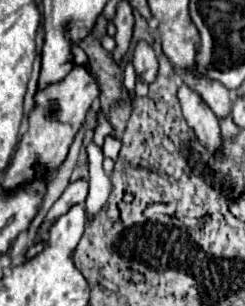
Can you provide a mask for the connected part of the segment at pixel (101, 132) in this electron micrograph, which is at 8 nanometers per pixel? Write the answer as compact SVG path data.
M102 108L96 110L96 118L98 118L98 126L96 126L96 130L94 130L94 142L96 142L98 146L102 146L104 138L106 138L108 134L114 134L114 128L112 128L110 122L106 120L106 116L102 114Z

